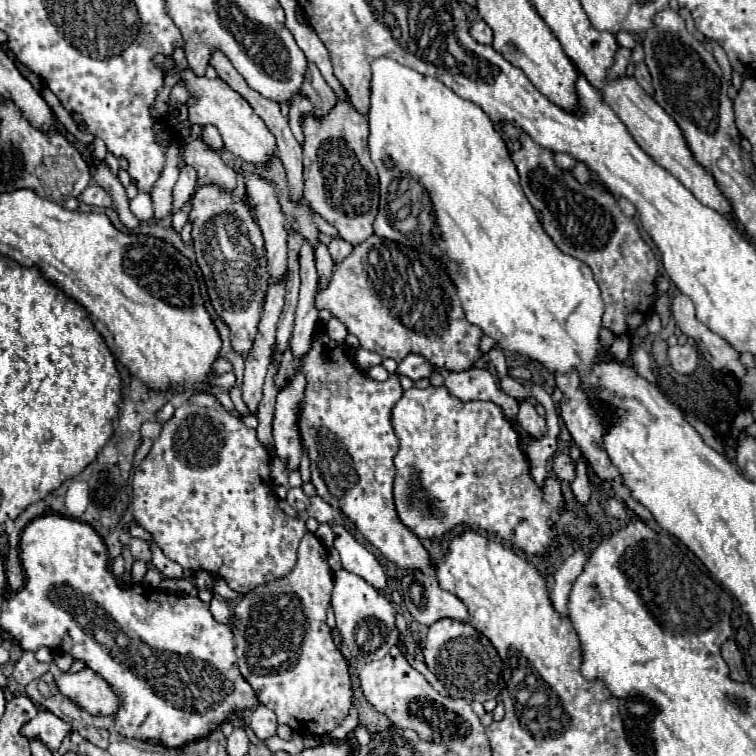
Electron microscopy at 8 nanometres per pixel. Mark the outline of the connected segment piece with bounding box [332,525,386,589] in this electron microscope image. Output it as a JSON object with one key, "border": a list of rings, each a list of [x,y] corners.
{"border":[[[332,525],[332,531],[336,535],[334,547],[340,553],[342,567],[346,571],[362,577],[376,589],[384,589],[386,575],[384,575],[384,569],[380,567],[380,563],[376,561],[376,557],[362,543],[358,543],[342,525]]]}

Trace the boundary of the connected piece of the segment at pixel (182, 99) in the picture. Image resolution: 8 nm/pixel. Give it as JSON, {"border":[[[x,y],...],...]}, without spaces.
{"border":[[[184,81],[176,83],[170,93],[170,103],[188,103],[188,99],[190,99],[190,91],[186,89]]]}

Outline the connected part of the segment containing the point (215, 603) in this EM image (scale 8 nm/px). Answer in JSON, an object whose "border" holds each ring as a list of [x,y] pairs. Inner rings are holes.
{"border":[[[214,597],[214,599],[210,601],[210,611],[212,611],[212,615],[214,615],[216,621],[220,621],[220,623],[228,623],[228,619],[230,619],[230,609],[228,609],[226,601]]]}

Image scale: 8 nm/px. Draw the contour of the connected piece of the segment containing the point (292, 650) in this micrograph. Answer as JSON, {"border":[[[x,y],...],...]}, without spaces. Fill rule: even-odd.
{"border":[[[306,533],[298,547],[298,563],[288,577],[260,585],[244,595],[234,609],[234,641],[238,667],[242,677],[252,685],[262,705],[270,707],[280,725],[292,727],[298,735],[328,735],[334,731],[352,709],[352,685],[348,677],[348,665],[344,655],[332,641],[330,627],[326,625],[326,607],[332,595],[332,571],[328,565],[328,553],[314,533]]]}

